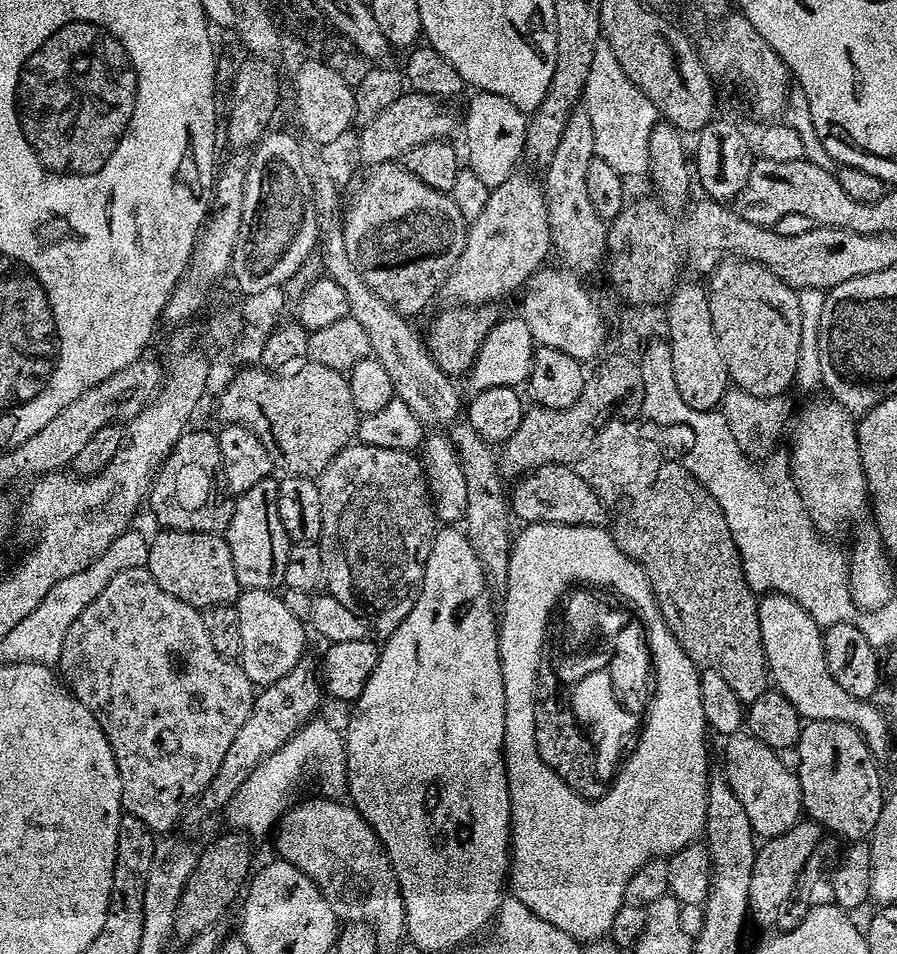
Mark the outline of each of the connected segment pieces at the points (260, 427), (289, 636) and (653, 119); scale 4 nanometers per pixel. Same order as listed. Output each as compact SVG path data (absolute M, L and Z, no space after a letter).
M313 362L287 364L272 371L260 366L248 366L241 372L244 373L225 390L220 400L220 416L225 420L223 423L228 426L247 426L261 438L268 438L272 432L271 443L275 451L284 455L293 473L319 474L357 439L362 413L356 406L352 385L345 373Z
M249 588L238 601L245 660L243 663L256 667L249 667L247 673L253 685L261 689L269 688L271 684L277 684L279 680L289 676L300 665L301 660L305 659L304 647L308 644L303 622L292 613L291 606L276 595L280 594L267 588Z
M602 40L595 51L584 91L584 108L594 124L596 157L604 159L625 178L649 173L653 130L661 121L659 108L641 86L629 78L613 48Z

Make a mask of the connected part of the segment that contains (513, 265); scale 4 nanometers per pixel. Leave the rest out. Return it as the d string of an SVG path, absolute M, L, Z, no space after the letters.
M516 179L503 181L500 189L493 191L486 208L471 221L466 250L446 281L449 297L464 292L472 300L487 300L490 306L495 305L503 296L519 293L545 267L544 259L553 255L545 193L539 183Z

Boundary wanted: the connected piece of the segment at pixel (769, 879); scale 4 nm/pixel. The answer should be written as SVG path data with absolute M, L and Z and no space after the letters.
M801 819L786 834L767 839L758 849L754 864L753 881L750 882L749 915L760 926L774 925L797 895L798 878L814 850L825 840L827 832L816 820Z

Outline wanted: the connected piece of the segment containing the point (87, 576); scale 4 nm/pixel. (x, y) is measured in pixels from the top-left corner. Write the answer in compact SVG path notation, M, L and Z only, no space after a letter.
M131 530L121 536L116 536L113 541L112 549L110 546L104 555L94 561L89 568L66 578L58 586L54 586L54 590L50 590L46 602L42 602L42 606L38 606L38 610L34 610L34 614L30 614L30 618L23 620L4 639L2 648L12 655L9 657L19 658L24 662L59 661L74 622L78 622L78 618L82 618L84 611L99 598L102 590L106 590L106 586L110 586L112 579L122 570L143 568L147 565L150 551L149 537L144 537L138 530Z

